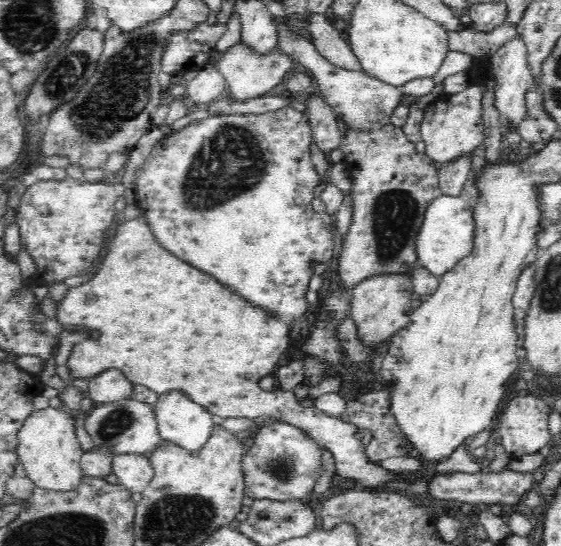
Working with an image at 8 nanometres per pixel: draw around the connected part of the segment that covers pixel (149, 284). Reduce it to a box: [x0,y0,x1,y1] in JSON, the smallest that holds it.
[56,216,537,505]

